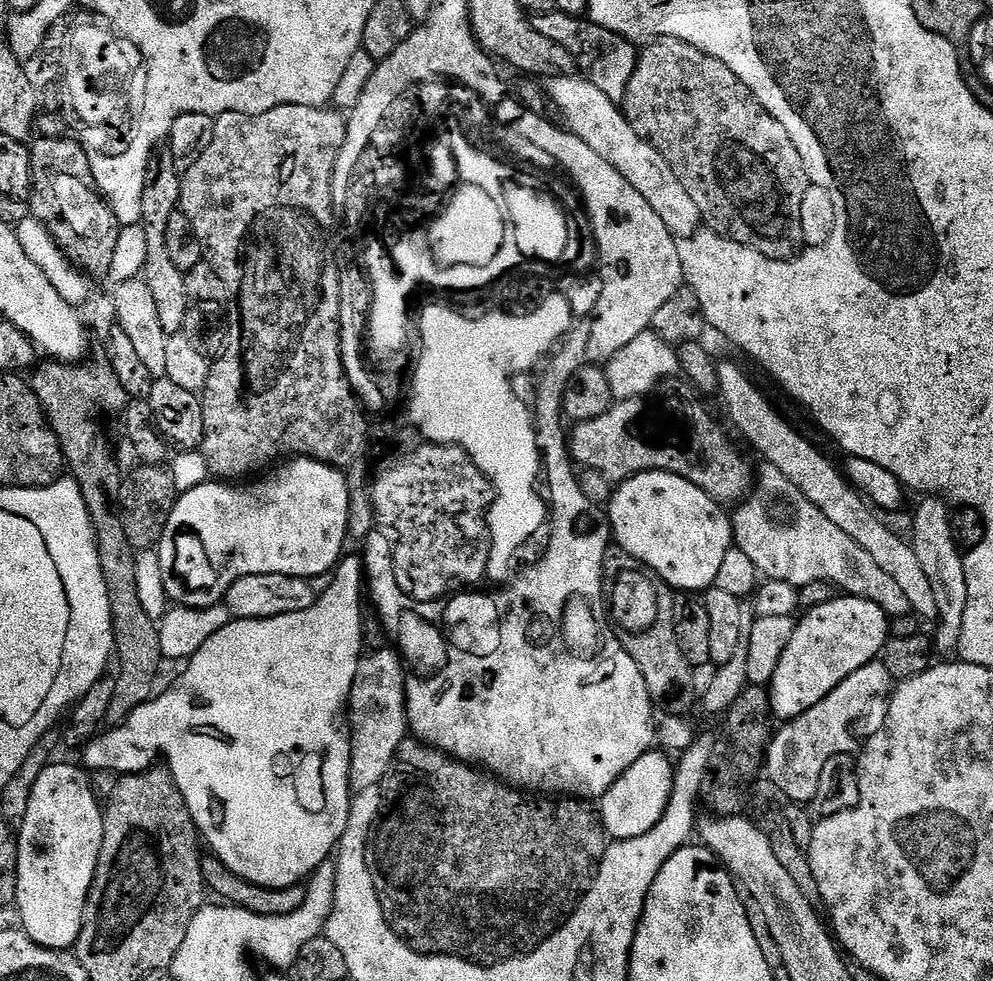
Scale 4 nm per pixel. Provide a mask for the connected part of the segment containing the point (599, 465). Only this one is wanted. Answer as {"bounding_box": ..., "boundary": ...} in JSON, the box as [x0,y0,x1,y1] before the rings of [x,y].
{"bounding_box":[567,378,754,506],"boundary":[[[669,378],[647,396],[616,400],[606,414],[579,421],[567,437],[569,453],[581,469],[598,470],[613,482],[629,480],[643,472],[669,472],[694,482],[722,506],[739,505],[754,487],[754,468],[732,445],[719,422],[708,416],[703,403],[691,384]]]}

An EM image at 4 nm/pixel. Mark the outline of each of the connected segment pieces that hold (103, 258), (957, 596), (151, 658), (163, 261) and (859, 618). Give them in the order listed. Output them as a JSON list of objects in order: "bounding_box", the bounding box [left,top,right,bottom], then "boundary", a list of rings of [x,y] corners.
[{"bounding_box":[30,134,120,278],"boundary":[[[60,134],[60,136],[48,136],[45,140],[31,141],[30,147],[32,149],[32,194],[30,197],[30,216],[31,219],[37,220],[41,226],[54,238],[54,242],[64,252],[71,264],[76,265],[81,272],[87,274],[89,277],[95,278],[95,276],[104,276],[107,272],[113,271],[112,263],[114,262],[114,246],[118,242],[118,234],[120,228],[117,225],[112,209],[108,207],[108,201],[104,199],[100,194],[99,188],[96,187],[94,182],[94,174],[92,173],[92,162],[86,158],[86,150],[77,140],[68,139],[67,135]]]},{"bounding_box":[910,498,968,653],"boundary":[[[940,498],[921,500],[924,501],[917,506],[916,513],[912,516],[910,543],[914,554],[918,554],[918,563],[926,573],[926,579],[930,582],[930,590],[934,593],[934,606],[938,606],[938,614],[934,621],[935,651],[955,653],[960,647],[962,618],[966,618],[966,602],[968,601],[964,556],[962,549],[956,545],[952,537],[952,512],[949,505]]]},{"bounding_box":[30,359,162,722],"boundary":[[[99,359],[47,362],[44,365],[41,363],[31,373],[33,376],[30,376],[30,383],[32,392],[42,406],[44,417],[54,430],[60,449],[64,451],[67,471],[80,487],[80,493],[88,507],[88,517],[92,520],[92,530],[96,533],[100,573],[106,582],[106,594],[110,598],[112,611],[114,660],[115,663],[120,663],[120,676],[115,677],[114,702],[110,702],[108,720],[122,722],[138,706],[153,699],[152,683],[156,680],[156,671],[162,665],[162,657],[157,621],[146,614],[144,604],[140,601],[138,556],[127,541],[117,512],[122,471],[120,472],[112,457],[112,448],[104,437],[103,426],[100,425],[100,412],[119,413],[128,405],[130,397],[126,390],[122,390],[122,382],[118,382],[118,374],[114,374],[108,359]]]},{"bounding_box":[140,146,190,334],"boundary":[[[164,146],[153,151],[150,162],[146,166],[146,182],[142,186],[140,224],[146,234],[146,263],[142,269],[142,278],[146,286],[150,286],[150,295],[153,296],[158,309],[162,330],[169,334],[180,334],[185,331],[184,323],[190,311],[184,281],[186,273],[178,266],[174,266],[174,262],[170,262],[170,250],[166,246],[166,225],[170,222],[170,214],[178,210],[181,179],[182,173],[174,166],[174,158],[170,150]]]},{"bounding_box":[770,594,890,722],"boundary":[[[847,594],[837,595],[835,600],[826,602],[826,606],[809,608],[796,620],[796,629],[790,638],[790,646],[782,650],[782,658],[778,658],[778,670],[774,670],[774,678],[770,685],[772,697],[772,714],[777,721],[787,722],[806,714],[810,706],[818,706],[834,686],[838,686],[854,670],[862,670],[870,661],[877,659],[884,651],[884,643],[890,638],[890,617],[869,600]]]}]

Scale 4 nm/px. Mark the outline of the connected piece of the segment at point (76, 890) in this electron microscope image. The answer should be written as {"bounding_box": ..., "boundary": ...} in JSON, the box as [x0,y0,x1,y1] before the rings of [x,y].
{"bounding_box":[14,763,103,950],"boundary":[[[49,763],[34,782],[26,818],[17,833],[18,890],[14,908],[20,911],[23,931],[35,944],[61,950],[75,945],[103,833],[102,804],[92,793],[89,773],[80,766]]]}

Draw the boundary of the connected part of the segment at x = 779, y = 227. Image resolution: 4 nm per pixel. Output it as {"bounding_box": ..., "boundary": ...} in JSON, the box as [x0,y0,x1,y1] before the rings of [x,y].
{"bounding_box":[622,36,810,260],"boundary":[[[669,36],[655,37],[651,42],[645,43],[639,53],[636,69],[630,78],[630,86],[626,86],[622,111],[624,117],[630,122],[630,126],[634,126],[634,134],[638,134],[646,142],[650,142],[650,146],[654,146],[654,150],[658,150],[658,154],[662,154],[662,158],[666,158],[670,170],[674,170],[674,178],[678,178],[678,182],[682,182],[682,186],[686,186],[686,194],[690,194],[690,198],[694,198],[694,206],[698,206],[701,221],[711,231],[718,233],[719,236],[725,236],[728,240],[738,242],[750,250],[758,250],[758,254],[771,260],[793,259],[805,247],[802,238],[802,197],[806,195],[810,181],[806,166],[802,162],[802,154],[798,154],[790,134],[786,134],[786,130],[782,130],[782,122],[775,120],[752,97],[751,90],[738,78],[738,74],[734,74],[734,70],[730,70],[730,66],[726,66],[722,62],[718,62],[718,58],[708,56],[702,50],[698,50],[698,46],[690,46],[690,42],[682,42],[678,38]]]}

